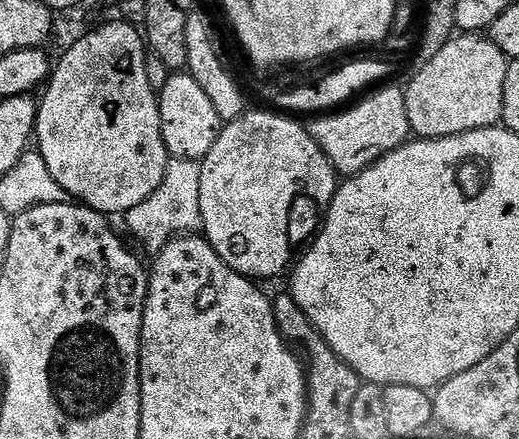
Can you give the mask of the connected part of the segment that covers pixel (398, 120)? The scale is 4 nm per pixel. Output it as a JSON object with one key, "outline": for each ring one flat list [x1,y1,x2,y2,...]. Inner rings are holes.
{"outline":[[396,84,385,85,361,97,351,108,325,113,323,116,313,117,309,122,312,123,307,123,308,135,320,145,340,176,363,173,389,151,403,146,412,134,408,96,403,89,400,91]]}

